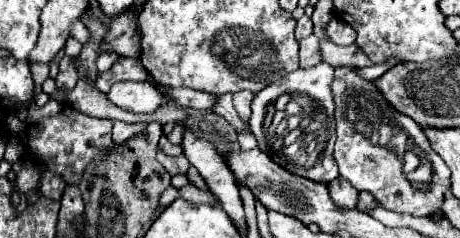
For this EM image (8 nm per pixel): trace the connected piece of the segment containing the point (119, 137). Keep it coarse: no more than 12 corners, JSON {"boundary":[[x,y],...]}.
{"boundary":[[147,122],[113,124],[112,139],[120,143],[141,132]]}

